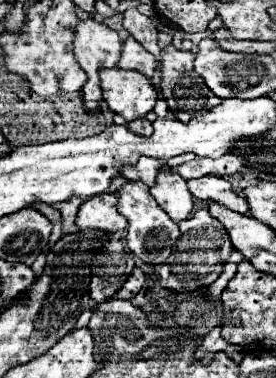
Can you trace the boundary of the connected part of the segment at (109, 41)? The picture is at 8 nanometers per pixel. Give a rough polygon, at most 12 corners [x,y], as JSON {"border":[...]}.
{"border":[[78,20],[74,56],[88,82],[82,98],[100,110],[100,68],[114,68],[122,42],[104,22]]}

